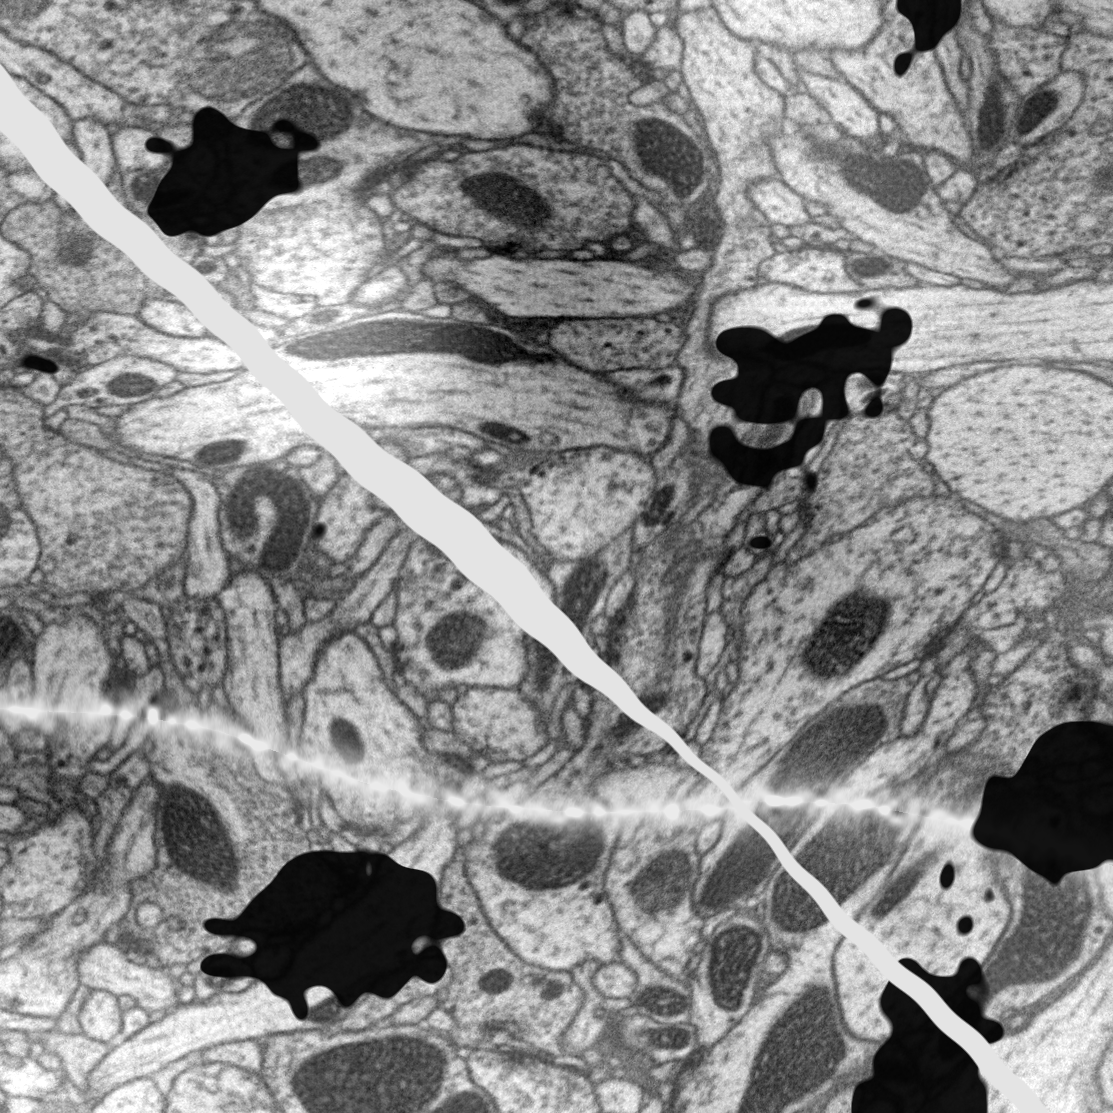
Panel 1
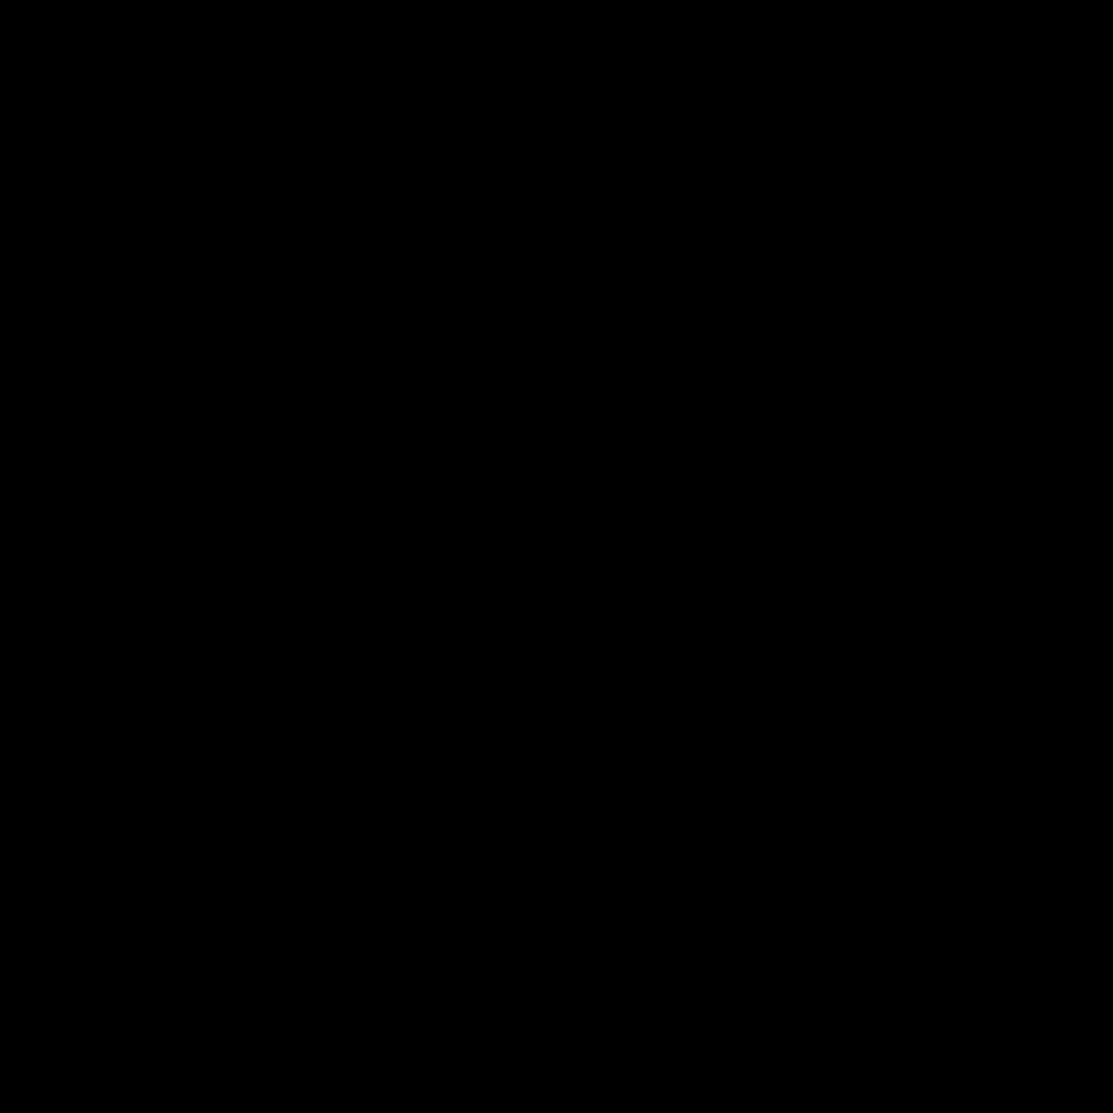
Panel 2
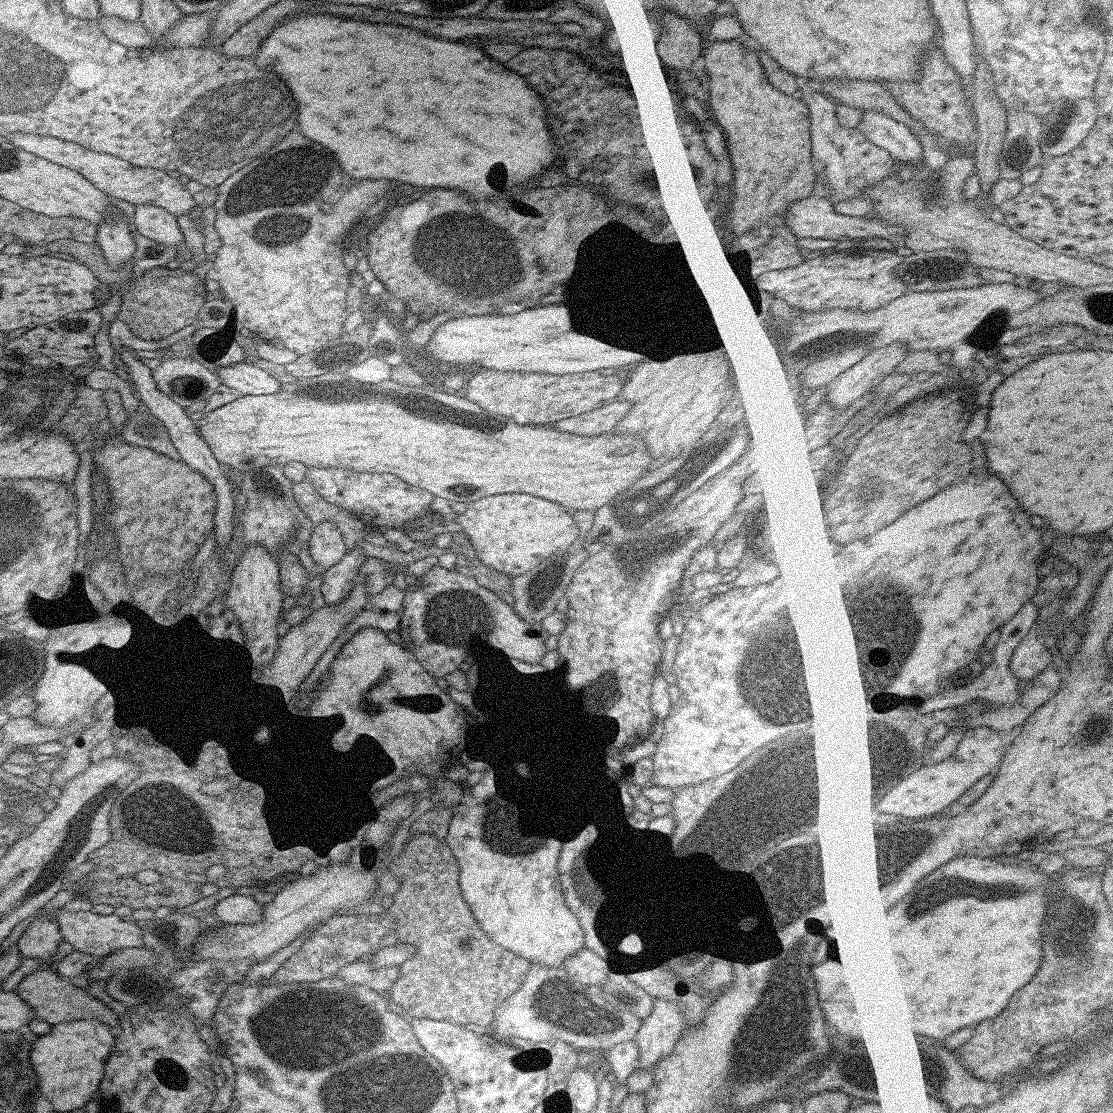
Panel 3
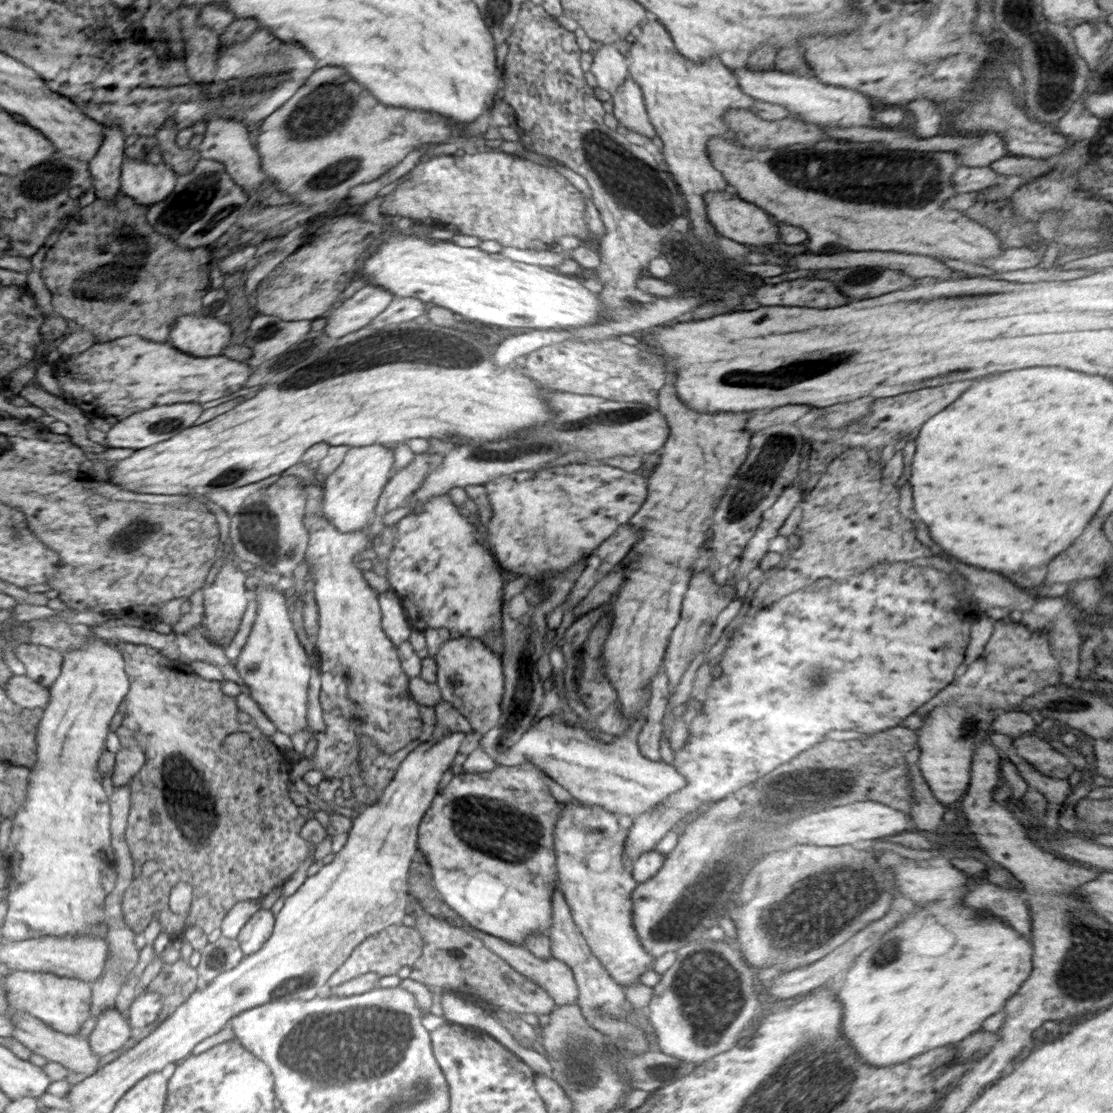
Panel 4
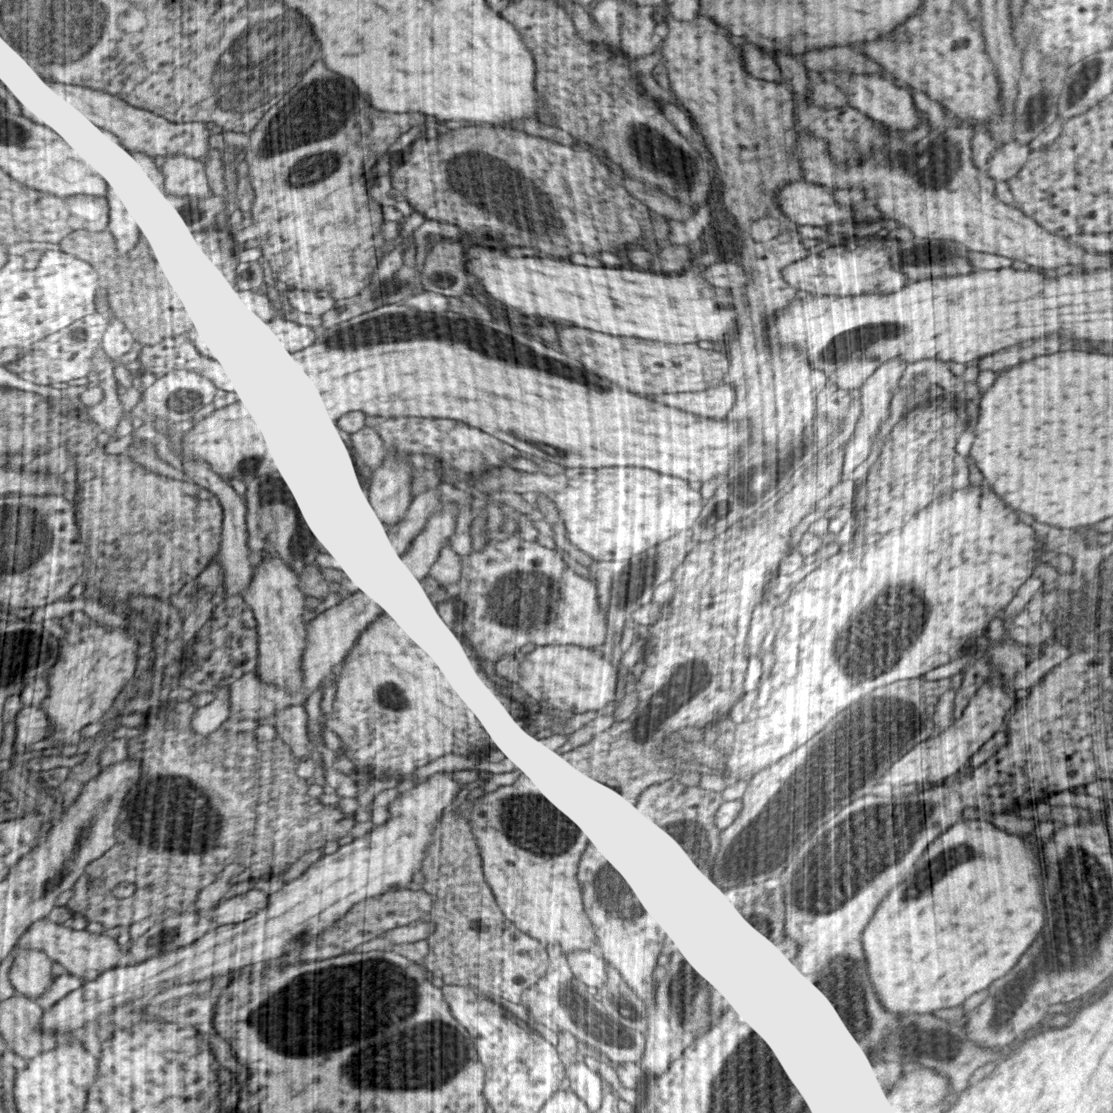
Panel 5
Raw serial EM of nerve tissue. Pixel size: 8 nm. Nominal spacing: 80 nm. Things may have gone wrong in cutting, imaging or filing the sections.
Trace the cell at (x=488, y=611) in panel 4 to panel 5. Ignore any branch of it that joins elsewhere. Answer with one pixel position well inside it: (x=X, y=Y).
(x=516, y=593)

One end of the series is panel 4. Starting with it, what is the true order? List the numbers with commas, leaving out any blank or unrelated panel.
4, 1, 5, 3

